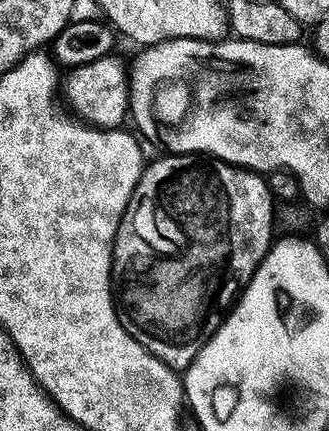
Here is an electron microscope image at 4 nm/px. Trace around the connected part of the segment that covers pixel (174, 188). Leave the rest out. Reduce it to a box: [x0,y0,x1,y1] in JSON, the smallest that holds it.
[111,154,276,372]

